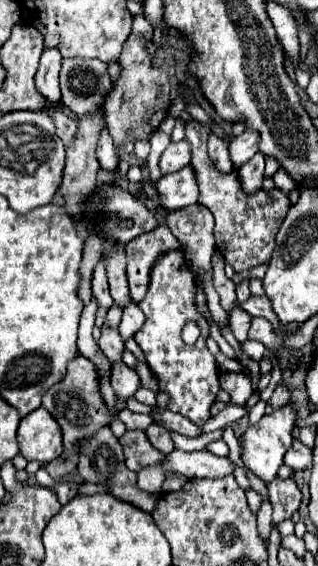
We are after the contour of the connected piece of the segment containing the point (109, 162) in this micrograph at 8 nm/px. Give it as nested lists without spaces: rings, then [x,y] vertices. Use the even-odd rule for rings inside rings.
[[[103,128],[101,136],[99,136],[97,160],[99,160],[101,168],[105,168],[107,172],[113,172],[117,168],[117,154],[115,154],[115,146],[113,146],[113,140],[111,140],[107,128]]]

